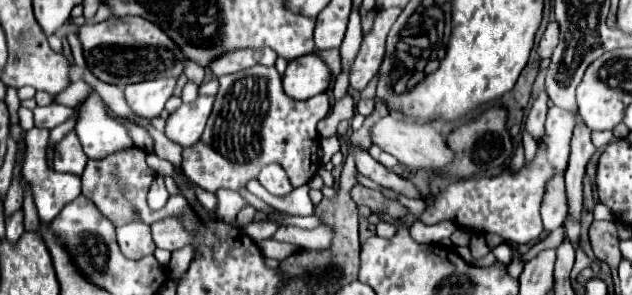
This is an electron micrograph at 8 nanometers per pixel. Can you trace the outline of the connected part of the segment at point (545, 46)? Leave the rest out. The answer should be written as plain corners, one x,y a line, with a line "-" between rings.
553,20
553,22
549,22
549,26
539,42
539,56
549,58
557,46
557,42
559,42
559,26
557,26
557,20

